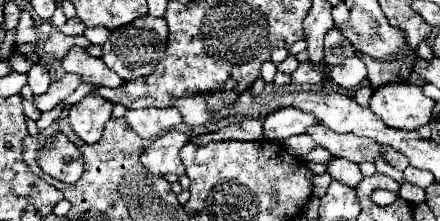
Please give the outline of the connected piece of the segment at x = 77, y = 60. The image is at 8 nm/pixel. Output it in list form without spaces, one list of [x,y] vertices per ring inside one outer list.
[[[75,46],[67,52],[67,56],[61,60],[61,68],[69,74],[81,76],[81,82],[93,84],[93,86],[107,86],[107,88],[119,88],[123,82],[113,70],[109,70],[101,58],[89,56],[83,48]]]

